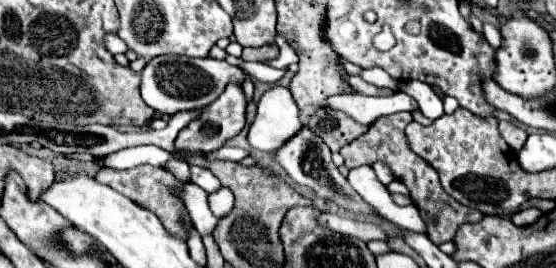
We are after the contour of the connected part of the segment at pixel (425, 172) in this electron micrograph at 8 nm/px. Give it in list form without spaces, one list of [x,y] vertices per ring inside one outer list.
[[[393,113],[393,115],[385,115],[385,117],[379,117],[377,121],[373,121],[369,125],[369,131],[363,133],[359,139],[351,141],[349,145],[345,145],[341,149],[341,155],[345,159],[345,167],[347,169],[353,169],[353,167],[359,167],[363,163],[371,165],[375,161],[383,161],[387,163],[387,167],[393,171],[395,179],[405,183],[405,187],[409,189],[409,195],[411,199],[417,203],[419,207],[419,213],[423,215],[425,219],[425,225],[427,225],[427,237],[435,243],[435,245],[441,245],[441,243],[447,243],[447,241],[453,241],[457,229],[463,225],[463,223],[479,223],[483,219],[483,213],[481,211],[475,211],[475,209],[469,209],[461,203],[457,203],[453,197],[449,197],[441,183],[439,183],[439,175],[433,167],[429,167],[429,163],[425,163],[425,159],[421,159],[407,143],[405,139],[405,127],[407,123],[411,123],[411,113]]]

